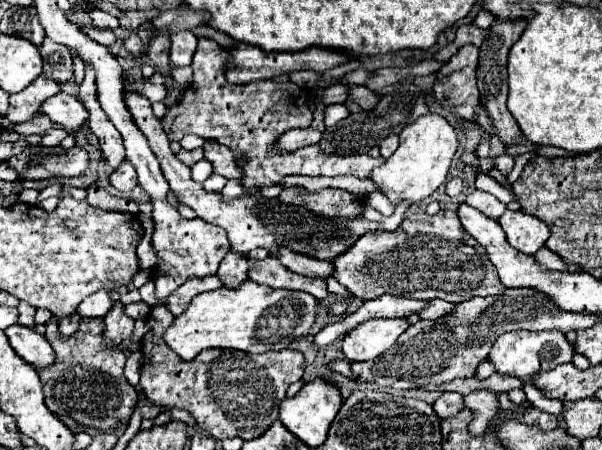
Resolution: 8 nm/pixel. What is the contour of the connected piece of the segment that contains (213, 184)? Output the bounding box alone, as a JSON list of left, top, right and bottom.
[203,174,227,192]

